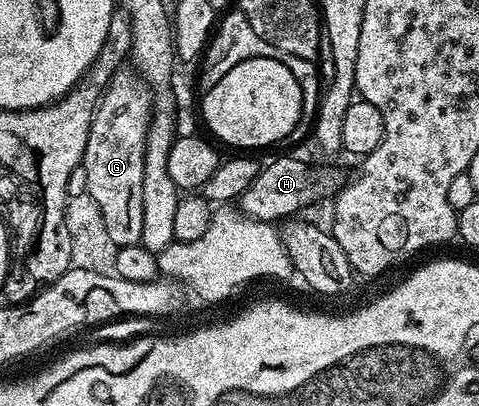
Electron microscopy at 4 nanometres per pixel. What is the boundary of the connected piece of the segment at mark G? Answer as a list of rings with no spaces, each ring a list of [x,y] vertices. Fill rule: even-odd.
[[[121,67],[110,78],[108,86],[102,89],[101,100],[97,103],[91,118],[90,133],[87,135],[86,152],[82,156],[80,163],[80,171],[85,171],[85,184],[89,187],[88,199],[95,205],[95,211],[102,215],[103,224],[106,227],[107,235],[111,238],[111,242],[117,245],[118,248],[126,248],[132,244],[140,244],[141,235],[143,234],[143,160],[145,158],[145,139],[149,133],[149,123],[153,120],[155,111],[154,99],[152,91],[144,80],[137,74],[134,69]]]

